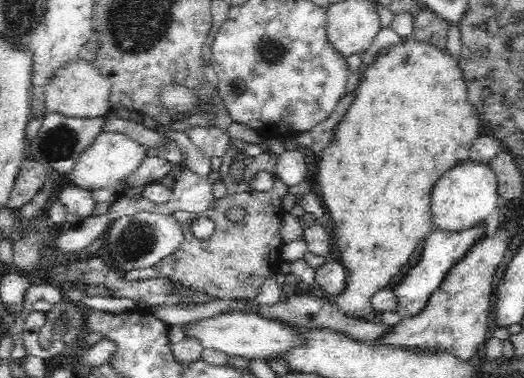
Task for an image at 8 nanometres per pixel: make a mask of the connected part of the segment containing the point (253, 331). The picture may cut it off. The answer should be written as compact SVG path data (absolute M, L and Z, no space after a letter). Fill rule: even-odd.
M230 312L228 314L218 314L212 318L193 321L185 326L183 336L193 336L202 345L203 349L217 350L226 354L227 358L235 356L236 358L261 359L269 362L279 359L281 356L290 352L292 348L300 348L306 342L303 342L303 336L282 324L280 320L267 319L256 312L242 314L241 312Z

